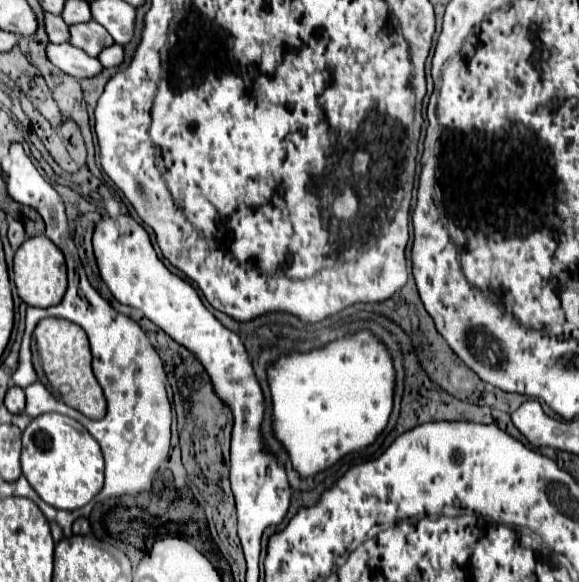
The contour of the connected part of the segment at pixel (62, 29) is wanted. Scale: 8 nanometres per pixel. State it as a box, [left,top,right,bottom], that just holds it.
[44,13,68,43]

